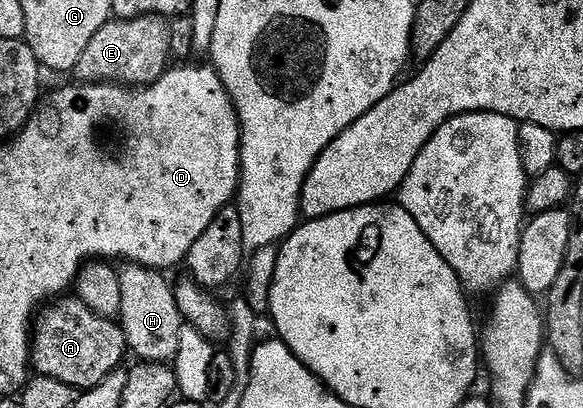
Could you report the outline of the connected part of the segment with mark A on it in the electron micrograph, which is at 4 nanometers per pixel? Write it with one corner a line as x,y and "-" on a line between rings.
74,294
52,299
36,315
31,333
31,363
34,375
57,378
65,386
86,390
97,386
109,374
120,371
123,355
128,355
123,325
93,314

